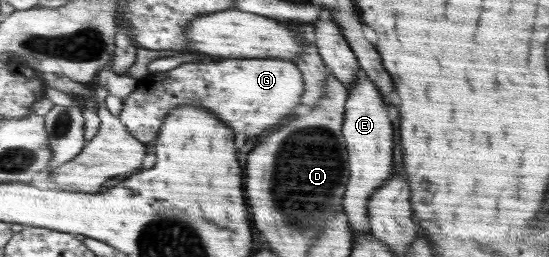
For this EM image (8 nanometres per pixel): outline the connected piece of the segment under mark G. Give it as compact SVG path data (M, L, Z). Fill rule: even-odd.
M282 59L188 62L170 71L148 73L140 78L137 88L124 99L124 107L117 117L137 141L147 145L154 142L172 109L180 105L198 105L226 123L232 133L244 133L248 139L264 136L291 119L292 109L301 104L304 90L302 73L296 64Z

